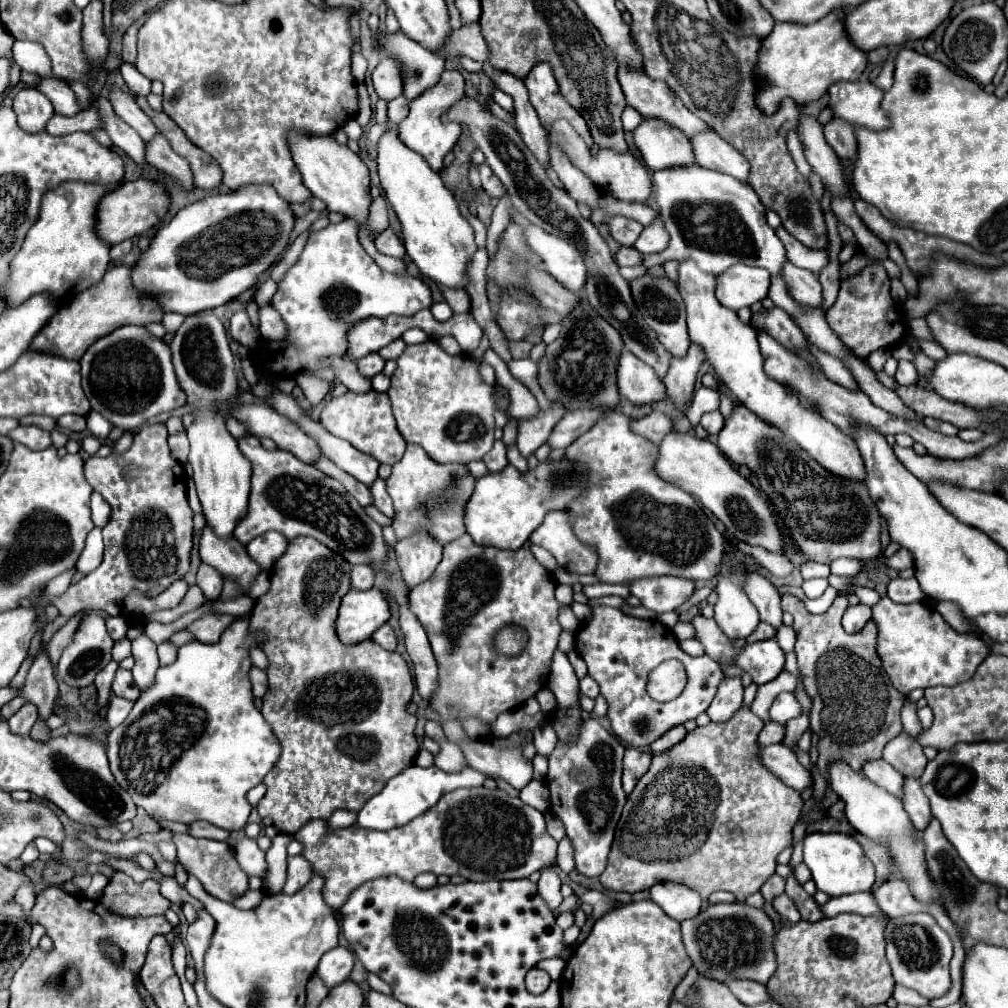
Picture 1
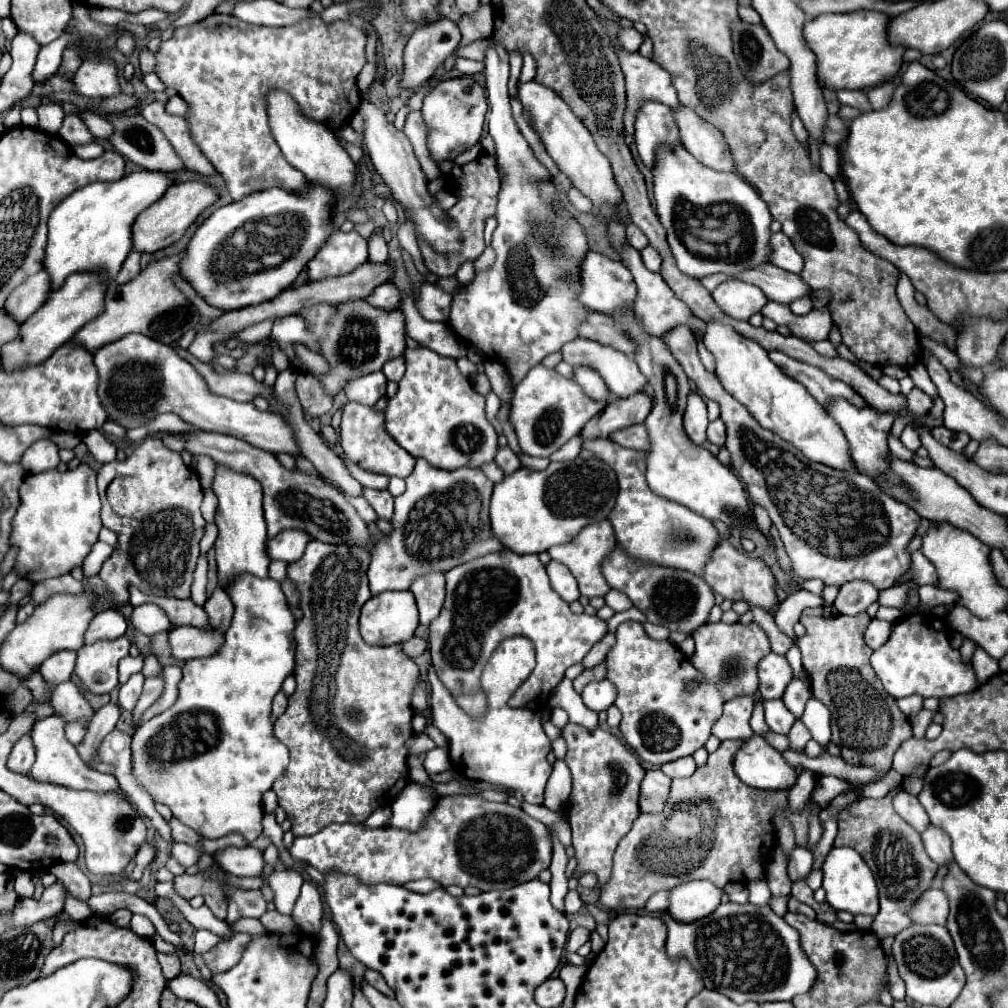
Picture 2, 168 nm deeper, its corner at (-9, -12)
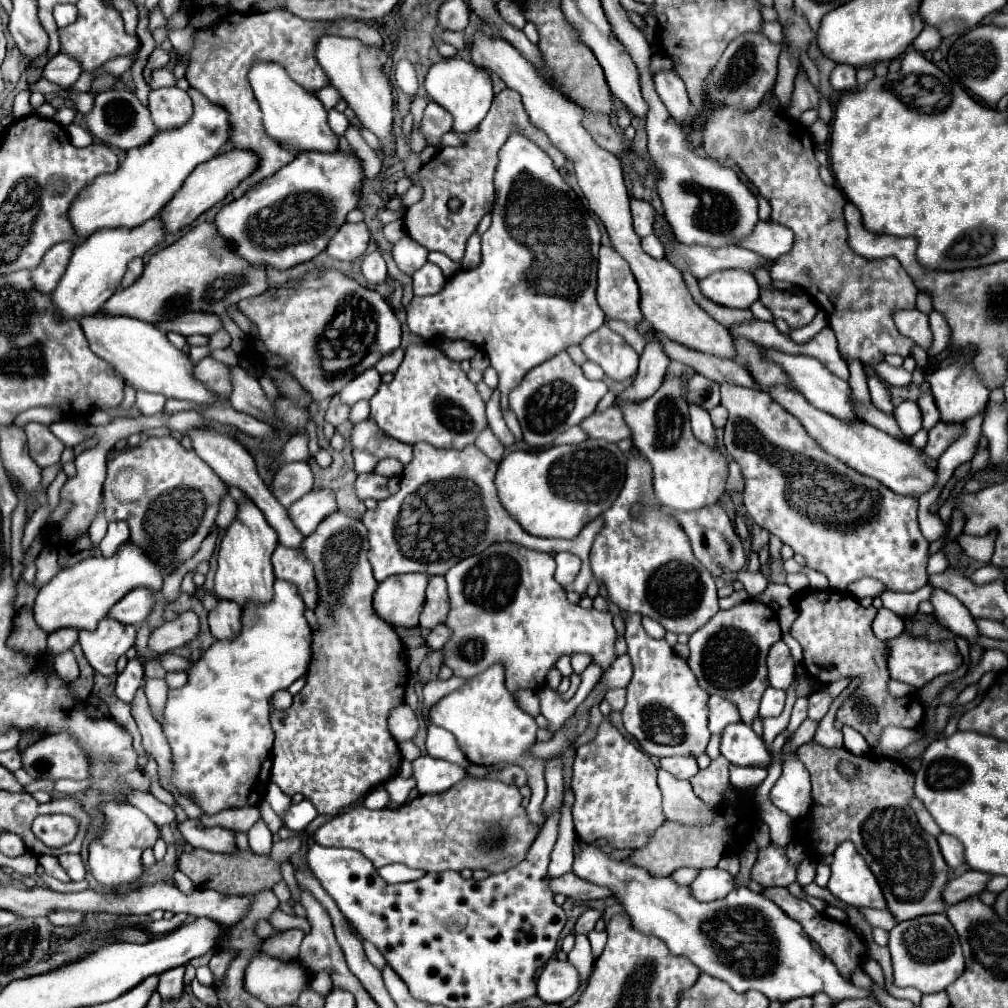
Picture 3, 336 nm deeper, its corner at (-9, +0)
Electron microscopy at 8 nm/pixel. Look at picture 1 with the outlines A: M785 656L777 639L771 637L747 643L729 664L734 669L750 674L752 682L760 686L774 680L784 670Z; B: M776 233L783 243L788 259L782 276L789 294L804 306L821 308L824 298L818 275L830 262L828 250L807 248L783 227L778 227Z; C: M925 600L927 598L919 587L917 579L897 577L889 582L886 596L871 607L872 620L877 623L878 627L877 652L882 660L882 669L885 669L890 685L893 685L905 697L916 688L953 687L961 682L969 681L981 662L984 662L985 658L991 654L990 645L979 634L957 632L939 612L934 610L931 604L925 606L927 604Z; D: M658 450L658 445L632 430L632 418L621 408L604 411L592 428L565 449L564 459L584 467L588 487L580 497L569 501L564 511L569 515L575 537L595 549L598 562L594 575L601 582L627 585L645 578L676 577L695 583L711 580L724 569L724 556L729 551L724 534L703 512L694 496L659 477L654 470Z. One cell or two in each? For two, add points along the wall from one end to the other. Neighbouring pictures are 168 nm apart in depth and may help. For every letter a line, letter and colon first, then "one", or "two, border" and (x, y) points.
A: one
B: two, border (788, 263), (808, 269), (817, 275)
C: two, border (886, 596), (895, 602), (901, 603), (924, 601)
D: one

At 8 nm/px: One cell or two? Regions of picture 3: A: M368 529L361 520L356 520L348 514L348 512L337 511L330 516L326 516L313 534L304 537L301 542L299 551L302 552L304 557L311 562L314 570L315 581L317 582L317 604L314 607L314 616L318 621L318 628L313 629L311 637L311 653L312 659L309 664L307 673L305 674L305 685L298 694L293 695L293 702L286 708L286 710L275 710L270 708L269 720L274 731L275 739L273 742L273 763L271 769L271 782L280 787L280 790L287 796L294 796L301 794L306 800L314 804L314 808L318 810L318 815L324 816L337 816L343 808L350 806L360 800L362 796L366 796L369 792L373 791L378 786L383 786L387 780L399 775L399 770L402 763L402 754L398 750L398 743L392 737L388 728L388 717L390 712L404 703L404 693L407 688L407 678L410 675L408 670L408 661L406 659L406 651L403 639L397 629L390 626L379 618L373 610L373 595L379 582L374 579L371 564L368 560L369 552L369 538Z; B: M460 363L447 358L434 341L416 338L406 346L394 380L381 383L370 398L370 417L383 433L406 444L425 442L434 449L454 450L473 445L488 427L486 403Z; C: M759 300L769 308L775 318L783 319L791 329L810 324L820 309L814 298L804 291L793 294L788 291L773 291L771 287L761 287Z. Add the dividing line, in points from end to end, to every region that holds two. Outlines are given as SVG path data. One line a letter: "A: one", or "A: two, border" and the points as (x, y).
A: one
B: one
C: one

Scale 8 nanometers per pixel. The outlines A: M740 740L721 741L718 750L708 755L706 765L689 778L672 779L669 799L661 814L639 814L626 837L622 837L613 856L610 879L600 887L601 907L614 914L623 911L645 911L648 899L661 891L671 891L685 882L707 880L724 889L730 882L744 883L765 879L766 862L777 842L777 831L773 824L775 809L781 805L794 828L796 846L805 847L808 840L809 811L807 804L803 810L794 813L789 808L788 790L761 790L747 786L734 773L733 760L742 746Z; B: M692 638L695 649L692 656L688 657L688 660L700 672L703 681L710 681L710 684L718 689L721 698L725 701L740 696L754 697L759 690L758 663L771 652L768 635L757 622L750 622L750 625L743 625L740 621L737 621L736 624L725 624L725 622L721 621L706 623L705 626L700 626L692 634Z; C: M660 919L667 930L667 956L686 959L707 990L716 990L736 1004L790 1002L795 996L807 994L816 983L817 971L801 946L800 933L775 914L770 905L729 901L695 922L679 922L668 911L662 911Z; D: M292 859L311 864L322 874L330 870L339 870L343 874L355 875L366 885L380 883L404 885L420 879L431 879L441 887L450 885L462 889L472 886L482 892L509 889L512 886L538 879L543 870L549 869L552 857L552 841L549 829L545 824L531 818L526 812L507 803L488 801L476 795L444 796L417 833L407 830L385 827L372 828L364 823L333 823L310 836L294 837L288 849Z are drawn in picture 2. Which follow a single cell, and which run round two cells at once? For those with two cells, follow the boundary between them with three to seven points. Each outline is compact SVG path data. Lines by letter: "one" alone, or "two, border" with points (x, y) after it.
A: one
B: one
C: one
D: one

